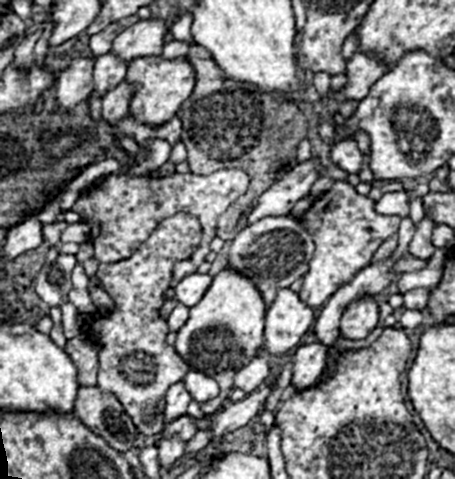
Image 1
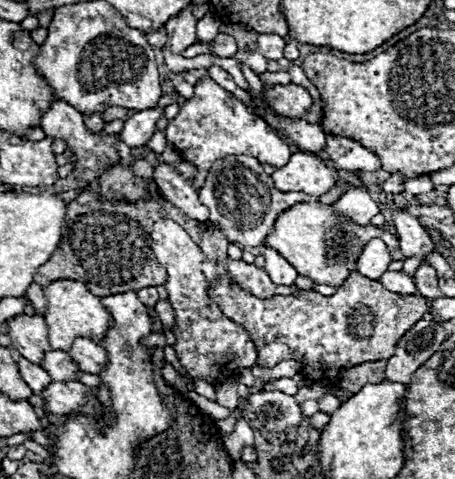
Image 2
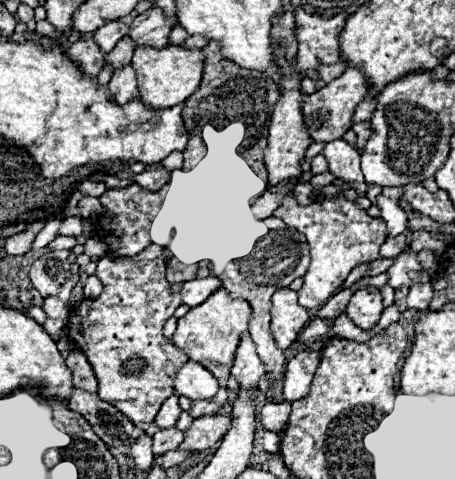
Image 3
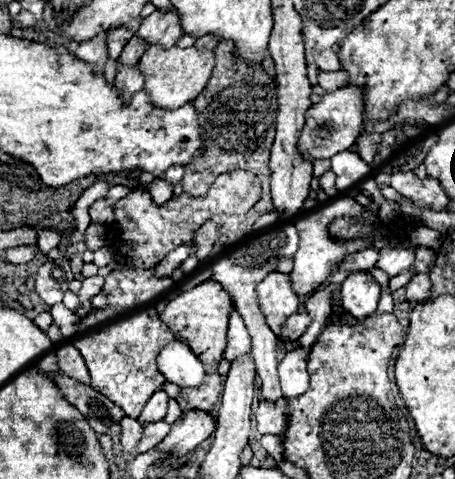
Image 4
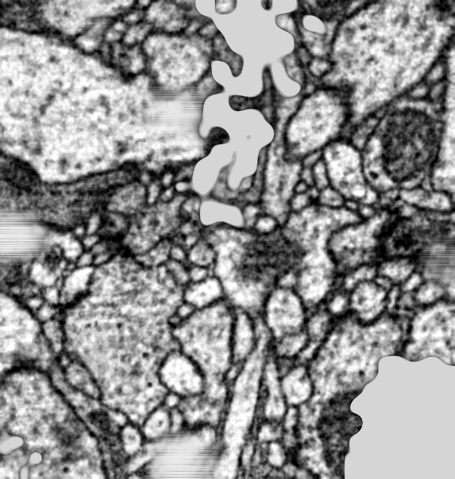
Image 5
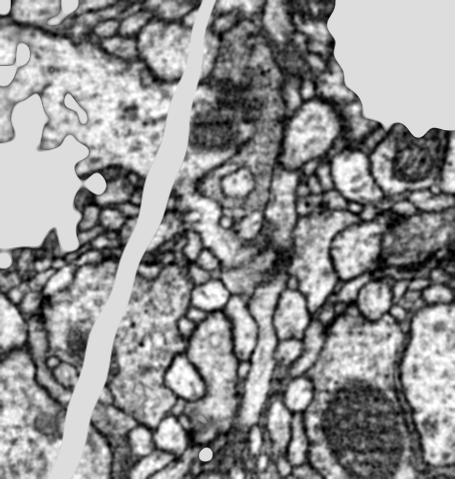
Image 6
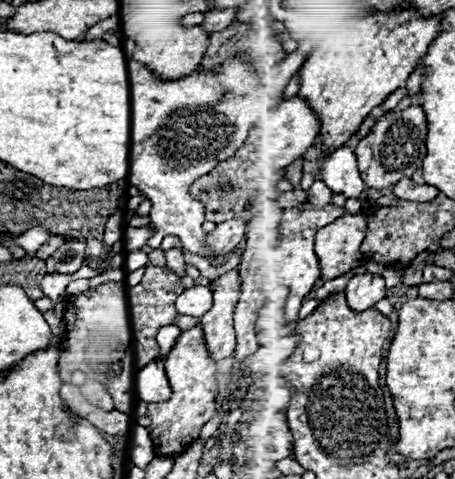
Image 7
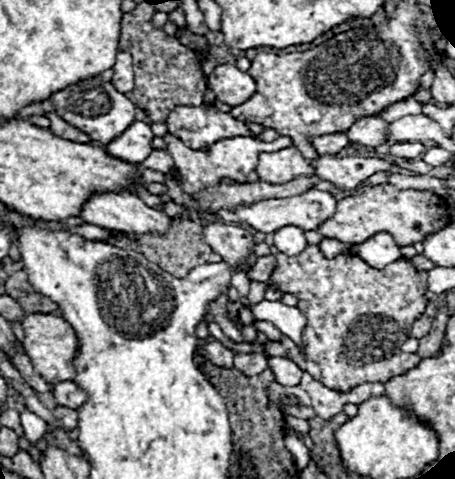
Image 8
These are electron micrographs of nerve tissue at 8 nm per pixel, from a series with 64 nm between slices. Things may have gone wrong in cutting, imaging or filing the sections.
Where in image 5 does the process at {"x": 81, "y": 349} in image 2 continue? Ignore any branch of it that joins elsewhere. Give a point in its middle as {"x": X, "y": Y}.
{"x": 132, "y": 59}

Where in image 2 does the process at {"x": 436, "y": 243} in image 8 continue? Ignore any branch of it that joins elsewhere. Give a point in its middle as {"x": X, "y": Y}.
{"x": 399, "y": 280}

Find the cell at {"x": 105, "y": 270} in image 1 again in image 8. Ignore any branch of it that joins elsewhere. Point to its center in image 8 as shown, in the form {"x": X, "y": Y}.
{"x": 358, "y": 317}

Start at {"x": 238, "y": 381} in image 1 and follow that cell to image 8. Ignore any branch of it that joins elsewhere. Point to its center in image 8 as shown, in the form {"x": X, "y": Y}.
{"x": 308, "y": 210}

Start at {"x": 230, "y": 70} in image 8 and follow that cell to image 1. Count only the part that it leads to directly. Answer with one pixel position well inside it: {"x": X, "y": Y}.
{"x": 362, "y": 315}

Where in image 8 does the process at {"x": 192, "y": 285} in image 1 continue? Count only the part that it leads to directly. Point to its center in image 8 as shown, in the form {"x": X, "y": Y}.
{"x": 291, "y": 239}

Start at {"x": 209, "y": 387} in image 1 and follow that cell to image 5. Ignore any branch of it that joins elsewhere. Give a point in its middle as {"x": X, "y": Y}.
{"x": 180, "y": 375}

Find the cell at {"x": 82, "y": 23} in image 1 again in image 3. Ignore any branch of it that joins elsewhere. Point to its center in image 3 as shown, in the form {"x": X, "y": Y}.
{"x": 62, "y": 4}

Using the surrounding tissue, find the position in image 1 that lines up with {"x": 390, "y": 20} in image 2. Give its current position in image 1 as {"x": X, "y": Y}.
{"x": 435, "y": 417}

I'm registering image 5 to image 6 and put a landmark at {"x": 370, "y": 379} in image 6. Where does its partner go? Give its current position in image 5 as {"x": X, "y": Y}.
{"x": 363, "y": 377}

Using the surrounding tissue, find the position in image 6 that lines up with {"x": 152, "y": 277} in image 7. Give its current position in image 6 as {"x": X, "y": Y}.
{"x": 170, "y": 272}

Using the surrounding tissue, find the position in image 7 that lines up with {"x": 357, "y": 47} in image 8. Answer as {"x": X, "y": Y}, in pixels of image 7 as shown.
{"x": 361, "y": 420}

